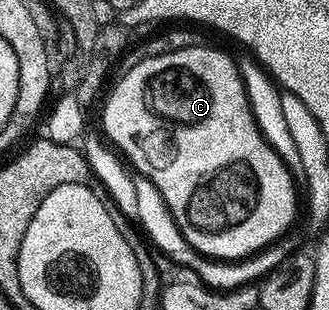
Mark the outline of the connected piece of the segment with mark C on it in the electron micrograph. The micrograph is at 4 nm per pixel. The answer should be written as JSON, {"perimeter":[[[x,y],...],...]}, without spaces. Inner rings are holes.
{"perimeter":[[[202,45],[185,46],[167,54],[152,56],[148,60],[136,64],[136,68],[125,71],[121,75],[123,78],[115,84],[114,91],[111,92],[110,99],[107,100],[106,107],[102,110],[102,126],[106,129],[106,132],[104,131],[105,137],[122,154],[123,152],[126,153],[126,156],[124,155],[125,161],[137,173],[152,180],[152,184],[156,184],[156,188],[160,192],[164,204],[172,212],[180,232],[194,245],[196,250],[206,255],[207,258],[241,260],[251,254],[258,253],[259,250],[266,249],[267,246],[277,242],[289,231],[286,229],[293,224],[294,217],[298,214],[298,194],[294,191],[296,178],[290,173],[284,160],[280,160],[278,153],[270,147],[268,140],[264,140],[264,136],[254,119],[250,101],[246,95],[246,85],[242,82],[242,73],[238,70],[237,61],[233,57],[230,59],[222,50],[213,50],[210,46]]]}

